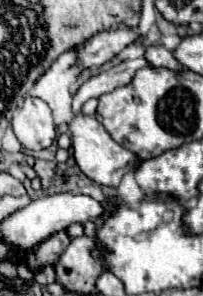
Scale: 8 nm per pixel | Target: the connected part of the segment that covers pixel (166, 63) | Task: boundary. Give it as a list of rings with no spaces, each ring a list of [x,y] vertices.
[[[150,45],[150,47],[146,47],[144,57],[146,57],[154,67],[166,67],[166,69],[172,69],[172,71],[184,69],[180,63],[176,63],[174,55],[172,55],[166,47],[162,47],[162,45]]]

